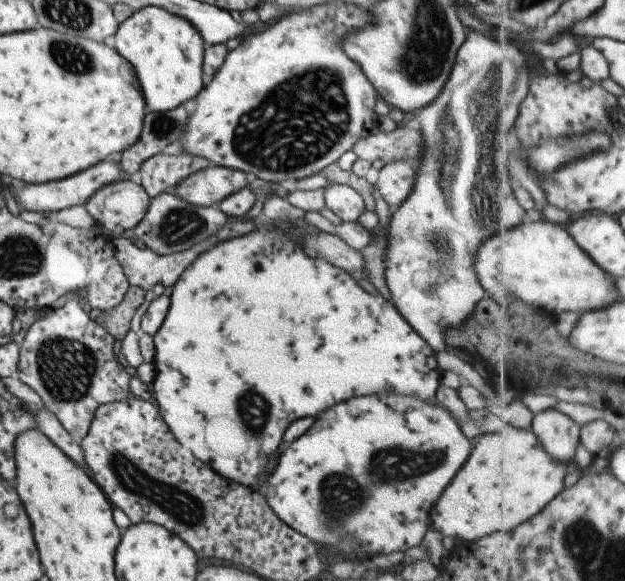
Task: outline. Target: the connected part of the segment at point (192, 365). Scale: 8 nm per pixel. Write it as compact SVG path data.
M260 225L248 233L218 242L198 254L172 285L166 316L152 336L156 351L152 362L155 375L149 389L171 435L180 446L184 446L198 460L206 462L206 466L210 466L214 472L242 486L258 484L262 468L268 462L268 456L276 452L282 440L282 432L284 428L288 428L290 422L302 416L318 414L336 402L354 396L380 394L384 390L403 397L413 396L422 401L432 399L439 384L441 372L436 357L434 358L435 352L406 321L402 320L397 308L380 295L373 296L366 293L356 283L355 276L326 262L322 256L308 256L299 245L298 233L302 232L304 232L302 228L294 225L286 231Z

